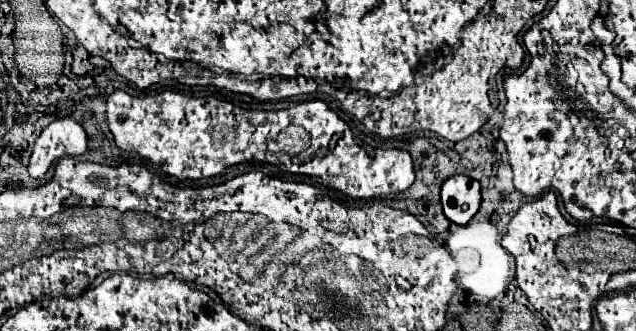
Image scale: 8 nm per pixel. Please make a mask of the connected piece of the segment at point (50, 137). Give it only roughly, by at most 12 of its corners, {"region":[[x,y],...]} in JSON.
{"region":[[56,119],[36,139],[28,173],[40,179],[56,159],[82,155],[80,123]]}

